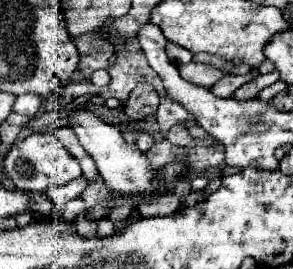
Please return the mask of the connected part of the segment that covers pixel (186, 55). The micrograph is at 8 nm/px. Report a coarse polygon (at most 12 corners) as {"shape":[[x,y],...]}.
{"shape":[[170,42],[168,58],[177,65],[189,63],[191,51]]}

